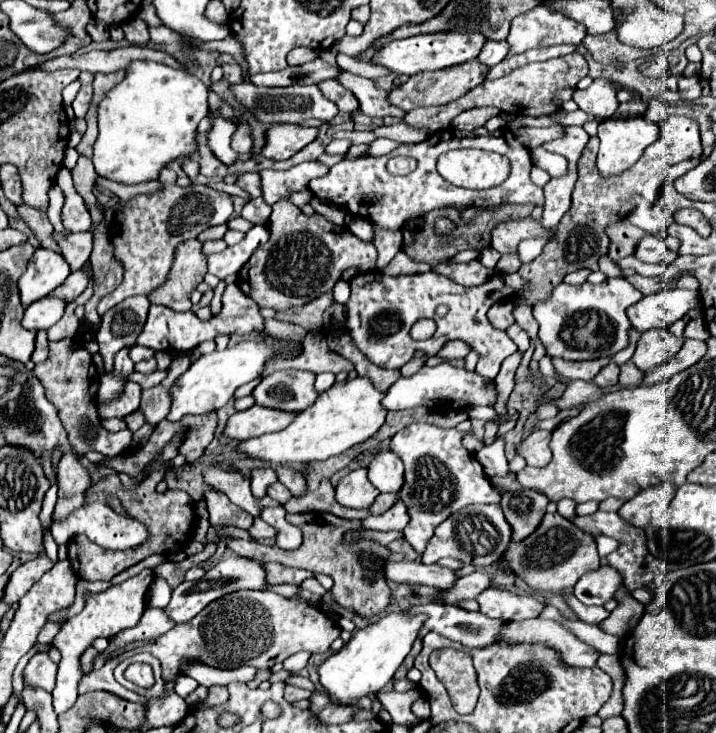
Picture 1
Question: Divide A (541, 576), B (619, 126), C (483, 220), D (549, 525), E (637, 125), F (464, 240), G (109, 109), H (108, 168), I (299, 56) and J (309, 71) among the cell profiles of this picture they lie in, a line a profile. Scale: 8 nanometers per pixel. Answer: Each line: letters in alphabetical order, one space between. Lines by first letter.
A D
B E
C F
G H
I
J

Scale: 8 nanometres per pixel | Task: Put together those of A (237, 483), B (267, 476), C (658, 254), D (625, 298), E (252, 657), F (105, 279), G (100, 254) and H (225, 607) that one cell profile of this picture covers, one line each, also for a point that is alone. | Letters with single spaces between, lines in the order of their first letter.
A
B
C
D
E H
F G

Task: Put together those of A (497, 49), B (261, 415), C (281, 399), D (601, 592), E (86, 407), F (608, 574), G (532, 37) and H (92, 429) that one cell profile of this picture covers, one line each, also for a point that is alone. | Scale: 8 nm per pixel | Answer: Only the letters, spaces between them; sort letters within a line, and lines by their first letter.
A
B
C
D F
E H
G

